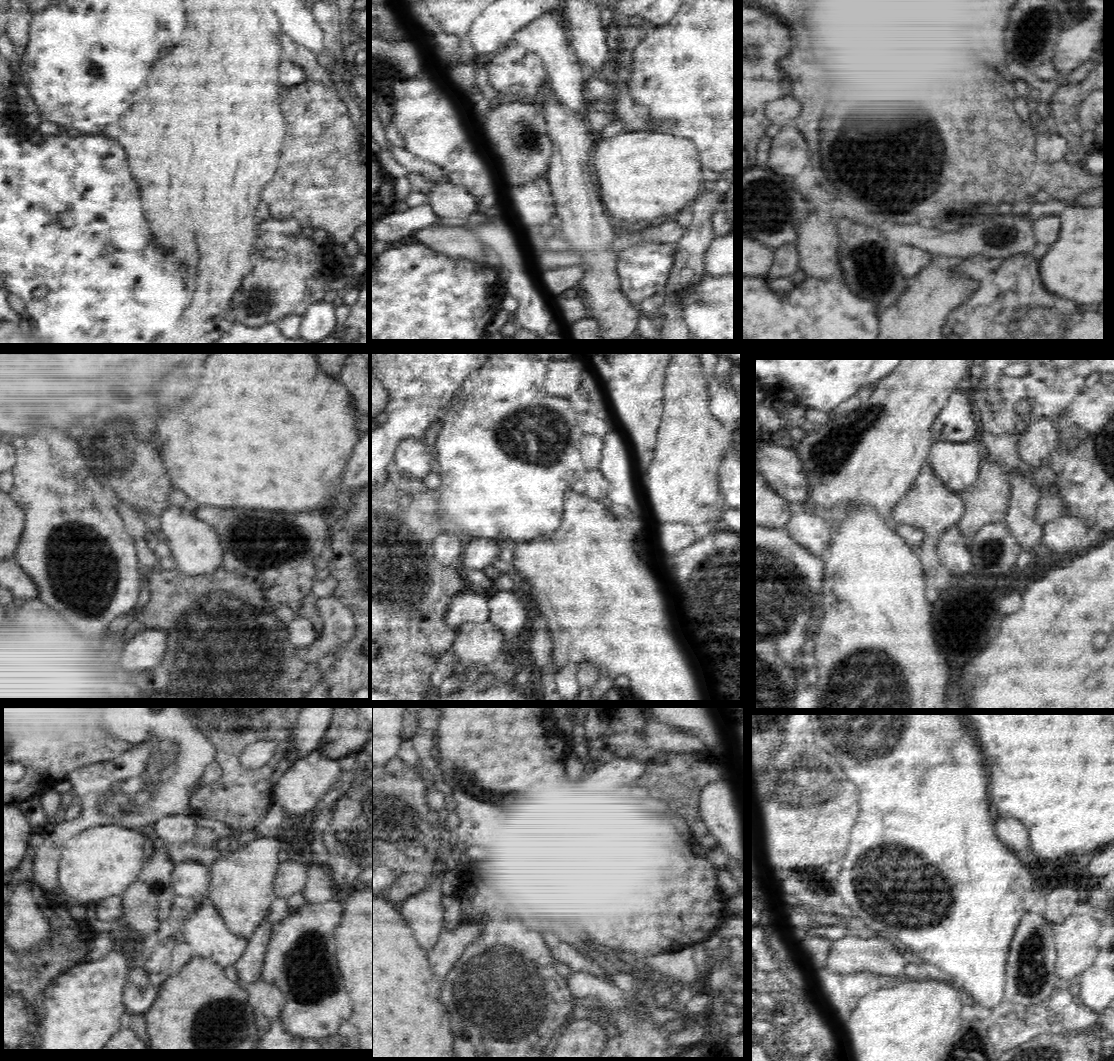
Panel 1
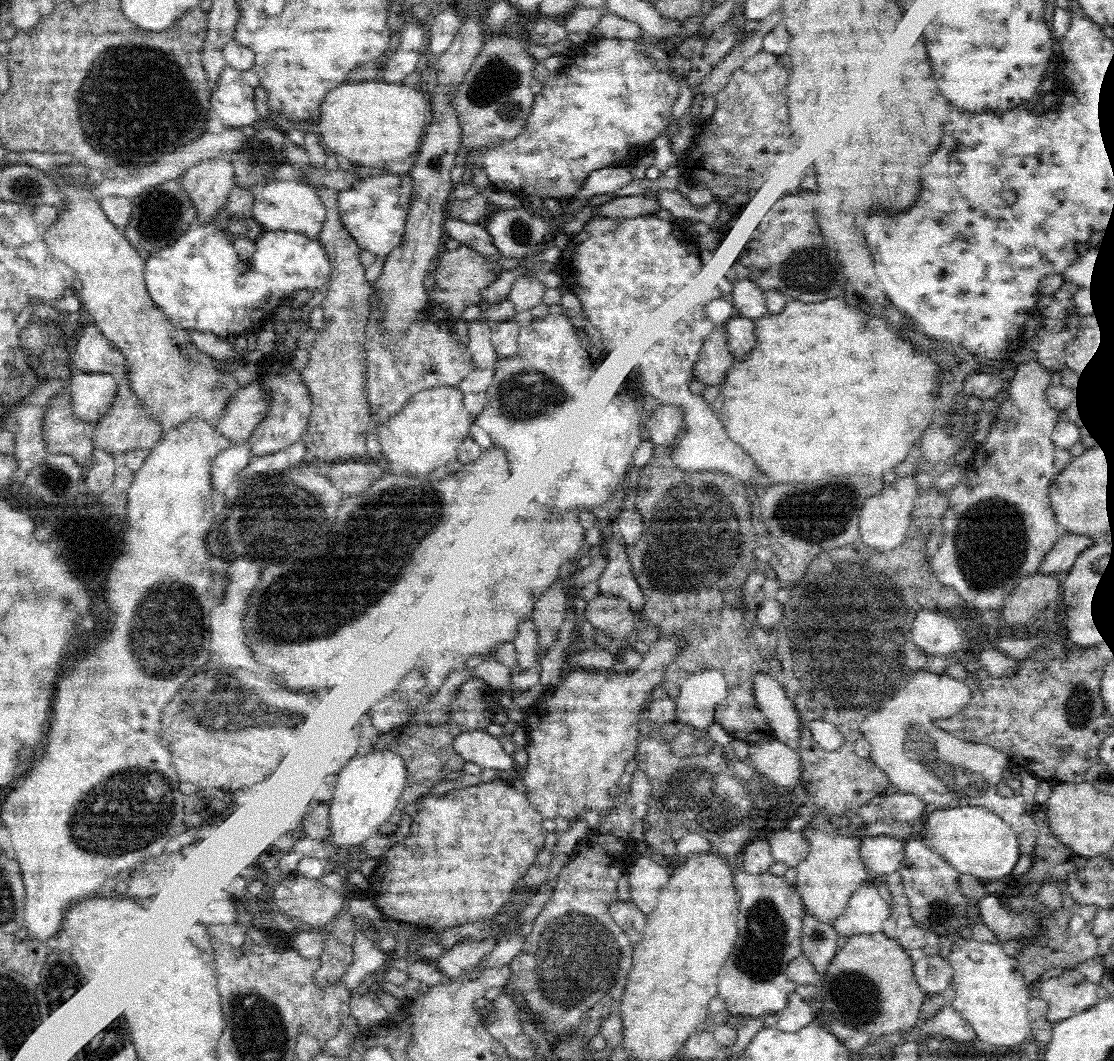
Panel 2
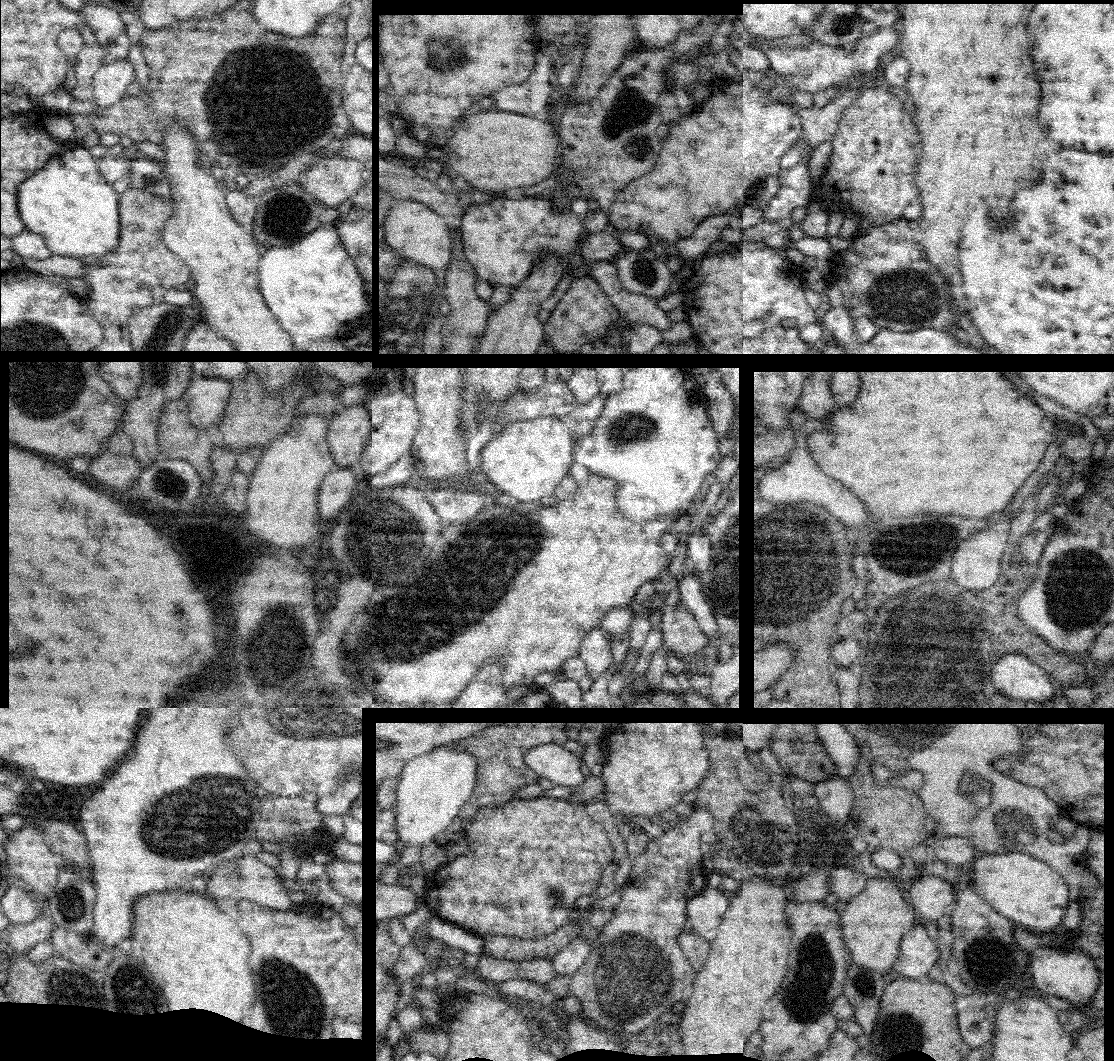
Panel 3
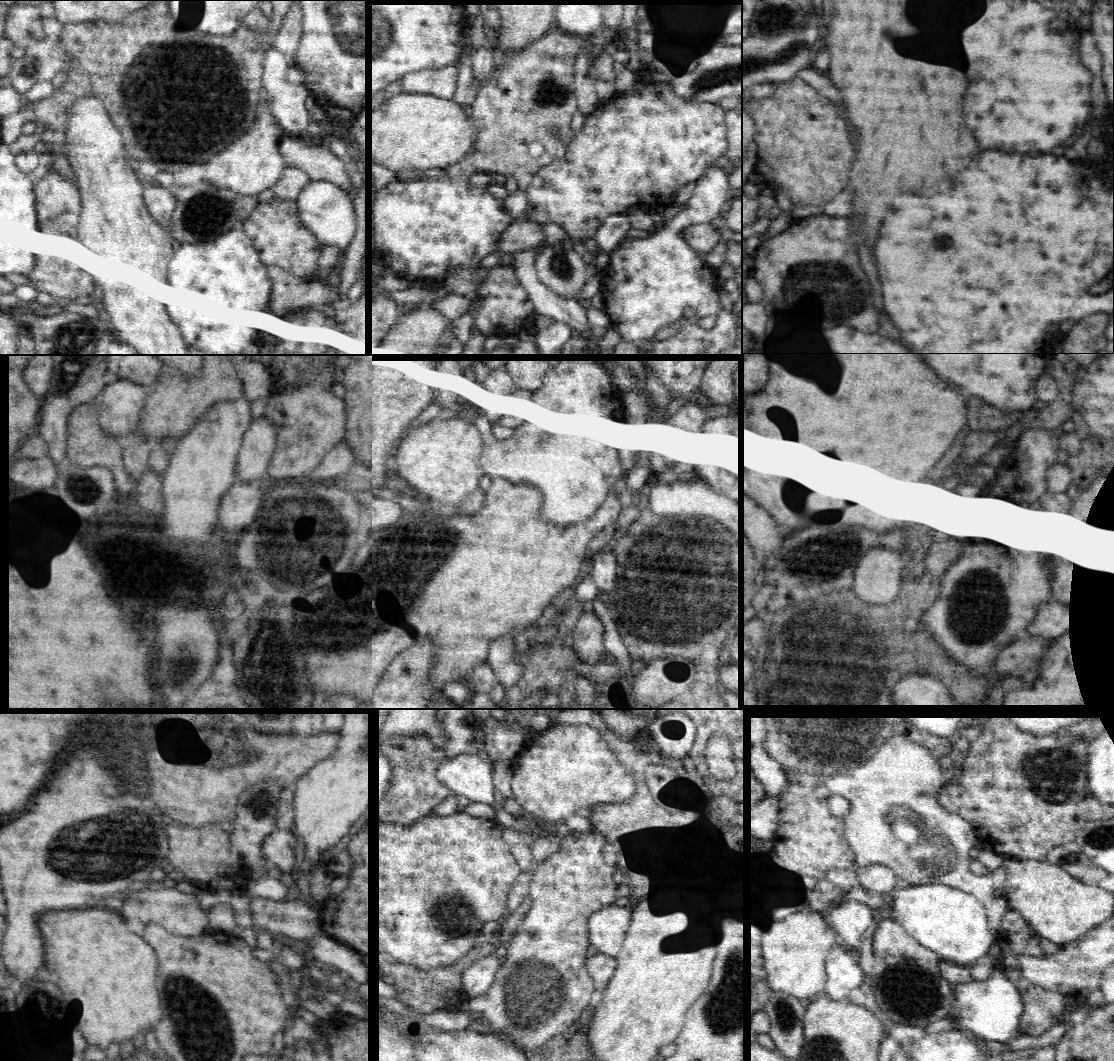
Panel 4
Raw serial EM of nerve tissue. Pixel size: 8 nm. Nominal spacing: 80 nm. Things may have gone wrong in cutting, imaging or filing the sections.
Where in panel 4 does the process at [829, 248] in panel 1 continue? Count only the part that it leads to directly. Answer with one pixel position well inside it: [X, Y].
[253, 164]

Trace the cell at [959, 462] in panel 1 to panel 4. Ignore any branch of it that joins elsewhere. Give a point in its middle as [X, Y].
[120, 405]

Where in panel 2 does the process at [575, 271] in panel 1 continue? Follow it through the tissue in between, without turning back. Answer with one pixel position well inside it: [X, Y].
[473, 235]

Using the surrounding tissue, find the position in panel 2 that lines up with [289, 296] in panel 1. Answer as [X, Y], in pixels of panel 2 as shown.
[780, 273]

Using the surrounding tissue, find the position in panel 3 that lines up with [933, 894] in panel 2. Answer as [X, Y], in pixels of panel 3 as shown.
[978, 942]

